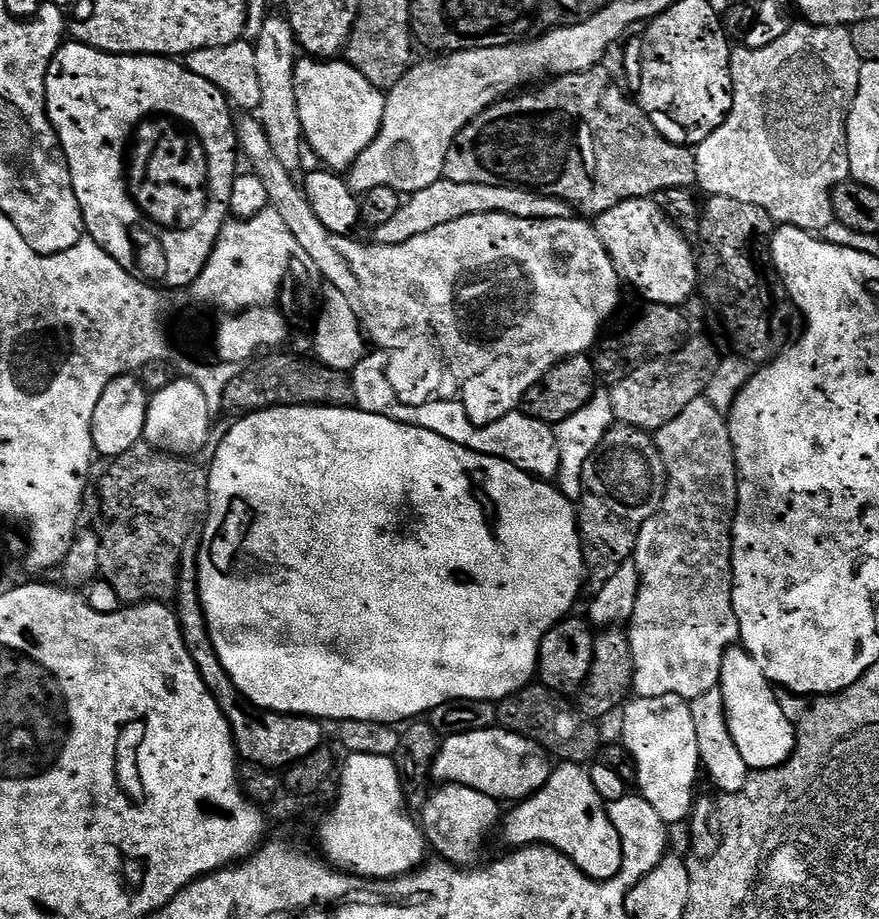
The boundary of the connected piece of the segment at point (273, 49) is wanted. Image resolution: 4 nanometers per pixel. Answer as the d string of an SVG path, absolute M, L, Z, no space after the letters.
M273 14L262 26L262 34L255 40L258 54L258 79L262 81L262 102L258 119L265 128L270 148L282 166L290 173L301 171L302 152L306 149L302 121L299 117L298 101L295 98L295 66L298 61L298 45L292 28L283 15Z

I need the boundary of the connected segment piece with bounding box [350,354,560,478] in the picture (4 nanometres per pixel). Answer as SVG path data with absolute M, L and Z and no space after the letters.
M375 355L361 356L350 373L356 395L355 407L361 412L385 416L403 424L418 426L422 430L434 430L434 434L442 434L442 438L450 438L450 442L458 442L458 446L466 446L478 454L502 458L537 478L552 478L559 473L560 451L553 425L542 422L523 410L517 410L498 418L498 422L490 422L490 426L479 428L470 422L463 403L456 398L431 400L422 406L406 406L398 394L394 394L394 386L390 386L385 357Z

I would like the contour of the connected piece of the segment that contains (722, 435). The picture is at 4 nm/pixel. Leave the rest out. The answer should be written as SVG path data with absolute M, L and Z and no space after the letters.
M701 398L690 402L674 422L666 422L666 426L655 429L654 439L658 450L664 456L664 464L668 468L668 485L664 501L660 509L648 519L646 526L638 534L638 542L634 553L636 573L640 575L640 582L636 589L636 604L632 608L630 625L632 624L630 639L632 642L632 659L635 662L636 674L632 684L632 692L639 698L662 698L663 696L681 696L683 700L691 702L706 690L714 690L720 682L722 664L728 653L740 640L740 623L734 610L732 601L732 527L736 521L736 503L738 502L738 486L740 475L736 469L736 450L732 444L731 430L728 428L728 416L721 409L716 408L708 398Z

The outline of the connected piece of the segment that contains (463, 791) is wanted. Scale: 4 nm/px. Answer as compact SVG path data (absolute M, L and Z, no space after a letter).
M441 783L428 796L424 804L422 827L425 837L433 849L441 852L443 859L457 866L472 866L484 848L484 835L497 831L502 820L501 801L490 798L470 786Z

